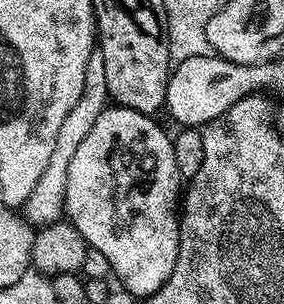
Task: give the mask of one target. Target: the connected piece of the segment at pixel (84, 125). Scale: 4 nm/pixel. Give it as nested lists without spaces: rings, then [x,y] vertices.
[[[98,51],[92,53],[89,67],[85,67],[85,87],[81,91],[81,99],[77,99],[77,107],[65,115],[65,123],[61,123],[61,131],[57,131],[57,143],[53,143],[53,155],[49,155],[49,167],[45,167],[45,175],[37,179],[37,187],[29,195],[29,199],[21,206],[32,226],[42,227],[60,220],[65,213],[65,187],[69,179],[69,163],[73,163],[73,154],[81,147],[85,135],[97,123],[97,115],[108,108],[107,84],[105,83],[105,63]]]

